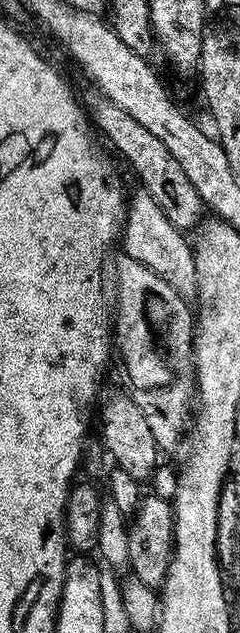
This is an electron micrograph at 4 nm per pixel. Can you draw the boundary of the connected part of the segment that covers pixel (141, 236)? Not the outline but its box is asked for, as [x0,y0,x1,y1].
[121,191,197,298]

